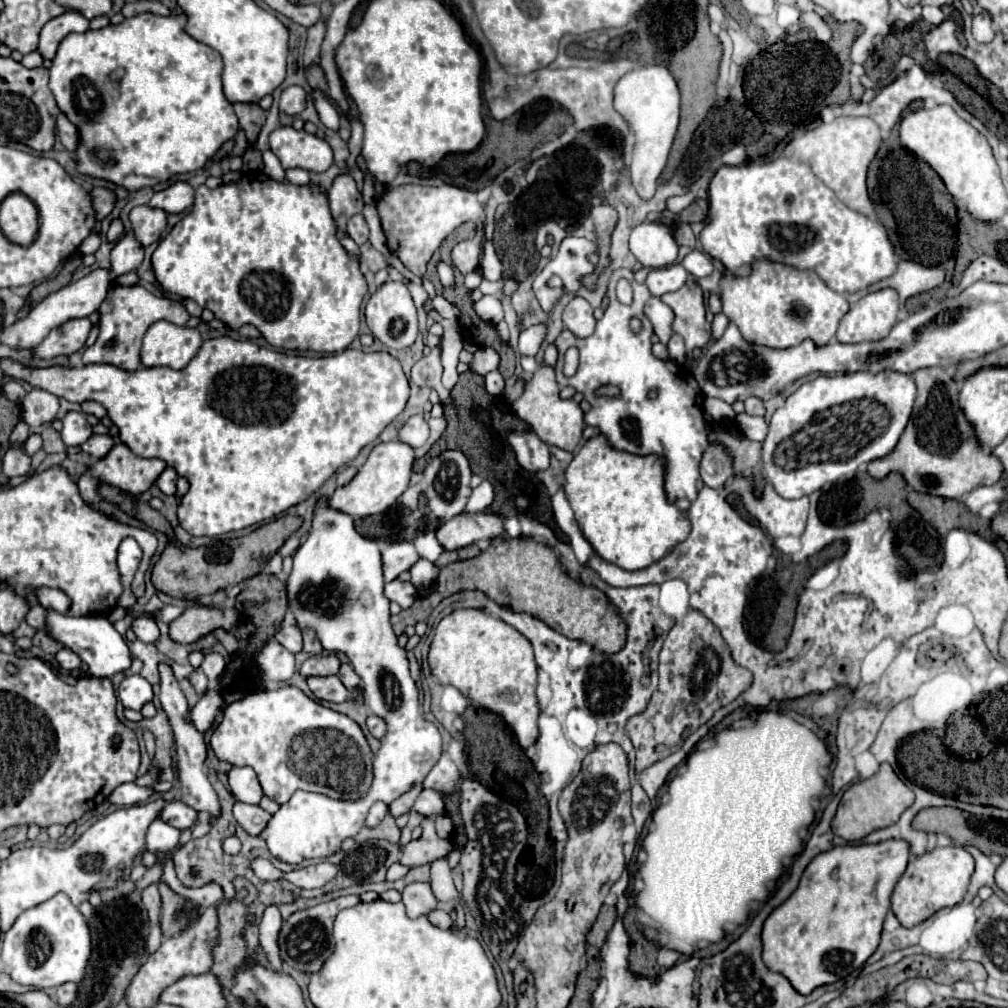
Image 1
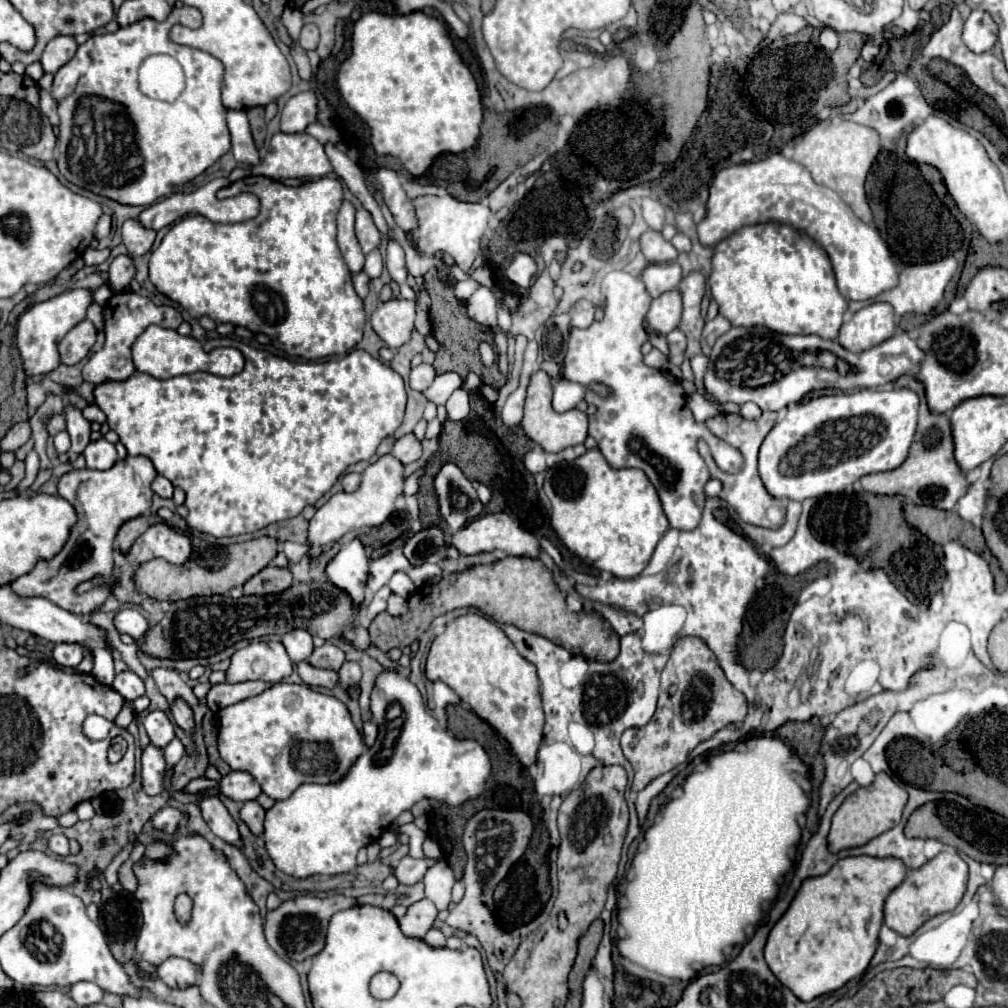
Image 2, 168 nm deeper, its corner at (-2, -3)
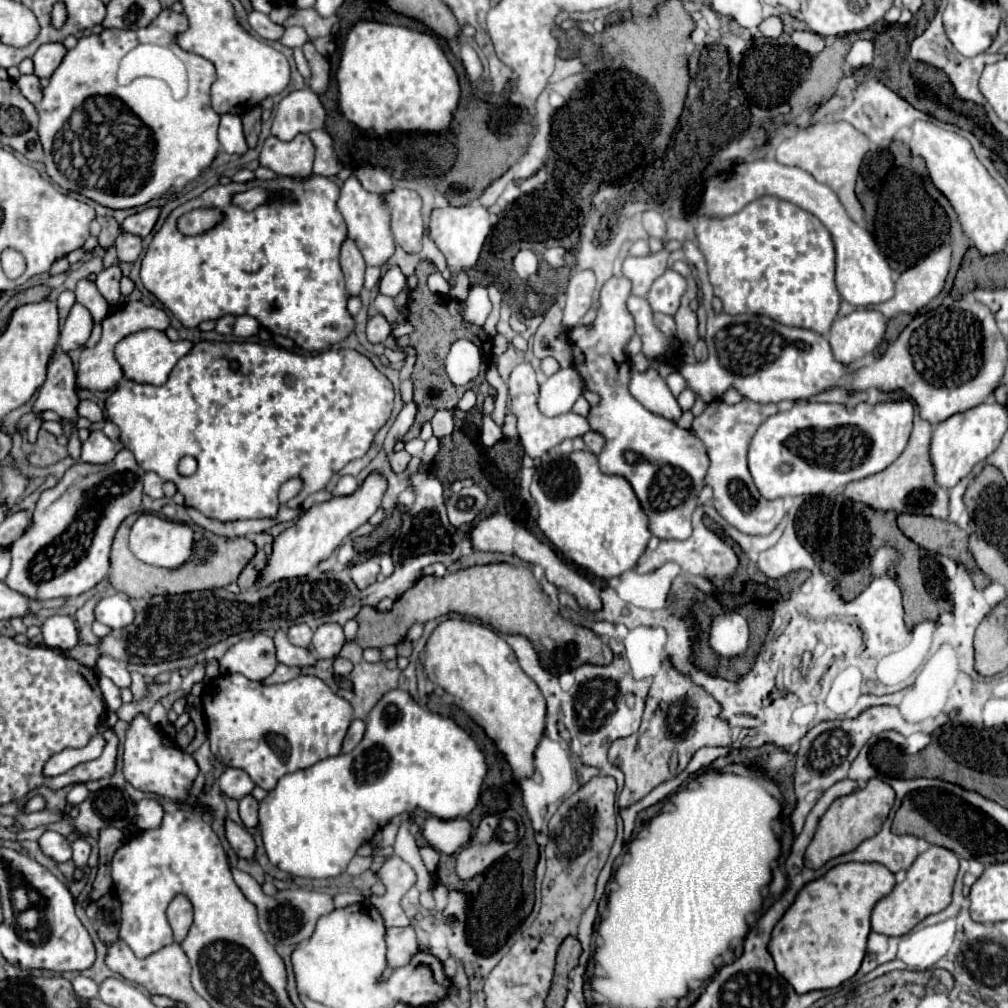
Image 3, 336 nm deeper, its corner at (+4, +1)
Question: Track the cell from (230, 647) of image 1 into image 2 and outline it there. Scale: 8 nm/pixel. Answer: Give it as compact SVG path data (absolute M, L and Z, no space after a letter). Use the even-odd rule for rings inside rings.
M252 642L234 652L226 670L226 682L238 684L246 680L282 682L292 674L292 660L282 642Z

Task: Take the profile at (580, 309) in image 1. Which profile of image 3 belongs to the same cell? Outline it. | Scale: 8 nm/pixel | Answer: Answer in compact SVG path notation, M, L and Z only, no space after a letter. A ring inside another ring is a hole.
M590 270L574 272L570 276L568 290L566 290L566 308L564 308L564 318L562 318L564 330L572 330L574 326L582 322L584 314L588 312L592 304L594 284L596 284L596 278Z

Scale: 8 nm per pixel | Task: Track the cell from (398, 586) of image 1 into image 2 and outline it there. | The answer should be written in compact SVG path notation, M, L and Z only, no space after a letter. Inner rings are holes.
M382 586L376 594L372 594L372 596L368 598L368 606L362 610L362 616L358 616L360 626L368 628L370 622L374 620L374 616L376 616L378 612L384 612L384 610L386 610L386 600L388 600L390 594L392 594L392 590L390 590L388 586Z

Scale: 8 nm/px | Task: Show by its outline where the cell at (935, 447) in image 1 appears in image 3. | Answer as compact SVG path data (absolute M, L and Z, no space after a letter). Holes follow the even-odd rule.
M916 414L914 430L900 458L894 460L884 472L878 472L878 474L866 476L864 480L856 480L848 484L844 490L844 496L854 502L868 504L874 510L926 514L926 516L944 520L948 516L948 490L936 484L934 472L932 472L932 460L930 460L930 440L932 440L932 424L928 424L926 420L920 418L920 414Z

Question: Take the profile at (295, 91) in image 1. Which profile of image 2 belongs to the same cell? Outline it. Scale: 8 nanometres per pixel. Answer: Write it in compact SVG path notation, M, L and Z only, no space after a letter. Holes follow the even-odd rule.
M314 90L292 96L280 116L280 130L286 134L304 132L308 124L318 122L318 98Z

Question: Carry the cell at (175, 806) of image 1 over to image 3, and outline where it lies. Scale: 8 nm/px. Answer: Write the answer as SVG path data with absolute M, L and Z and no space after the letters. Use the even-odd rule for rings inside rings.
M144 798L136 804L136 826L140 830L150 830L150 828L158 828L162 824L162 816L164 816L164 808L152 800L152 798Z

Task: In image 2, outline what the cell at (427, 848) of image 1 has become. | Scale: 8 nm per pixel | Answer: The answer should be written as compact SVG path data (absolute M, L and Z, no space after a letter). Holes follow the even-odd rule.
M404 856L400 860L400 864L394 868L394 876L398 878L400 884L416 884L424 878L424 874L428 872L430 866L434 866L436 860L430 860L430 858L422 858L422 860L416 860L416 858L410 858L410 856Z

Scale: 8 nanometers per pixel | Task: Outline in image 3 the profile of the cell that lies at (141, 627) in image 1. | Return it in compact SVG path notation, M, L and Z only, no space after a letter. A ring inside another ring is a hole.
M108 594L108 596L104 596L98 602L94 614L96 614L98 622L102 622L102 624L106 624L106 626L110 626L114 630L132 624L132 620L136 618L134 608L132 608L128 596L124 596L124 594Z

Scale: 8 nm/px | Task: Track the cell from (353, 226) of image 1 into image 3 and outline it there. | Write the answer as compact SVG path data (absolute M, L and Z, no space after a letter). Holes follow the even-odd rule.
M350 176L340 190L338 210L344 216L344 222L346 222L346 228L348 228L348 238L352 238L356 242L356 246L360 248L366 264L382 266L394 252L394 238L392 238L392 232L390 232L390 214L384 206L384 200L380 198L380 194L366 192L360 186L360 182L354 176Z

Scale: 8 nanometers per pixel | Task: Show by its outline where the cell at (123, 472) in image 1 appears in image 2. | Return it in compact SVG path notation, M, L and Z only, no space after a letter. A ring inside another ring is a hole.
M126 456L118 460L110 470L70 470L58 480L58 496L70 502L76 510L76 524L70 528L70 536L62 550L50 560L40 560L28 574L16 578L10 586L18 596L44 596L56 606L74 612L90 614L100 606L112 592L112 570L114 570L114 538L118 528L150 510L152 506L152 480L156 478L154 466L144 456ZM102 576L102 584L90 588L84 594L76 594L82 582Z

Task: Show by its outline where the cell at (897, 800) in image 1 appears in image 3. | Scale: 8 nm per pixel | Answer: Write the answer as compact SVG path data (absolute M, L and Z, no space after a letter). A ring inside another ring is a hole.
M870 778L866 788L856 790L856 792L852 792L848 796L842 796L842 798L834 800L832 806L826 810L826 814L822 816L820 824L818 824L814 840L806 850L804 864L808 868L820 868L830 858L846 854L846 852L854 850L860 842L872 838L876 832L880 832L884 820L888 818L888 814L890 814L890 810L894 806L894 798L896 798L896 794L894 794L890 784L886 784L880 778Z

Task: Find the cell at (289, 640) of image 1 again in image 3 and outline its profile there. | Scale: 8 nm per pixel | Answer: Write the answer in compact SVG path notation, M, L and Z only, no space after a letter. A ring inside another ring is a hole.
M296 624L292 626L288 632L286 632L288 640L296 646L302 646L302 648L308 648L310 642L312 642L312 630L308 628L308 624Z

